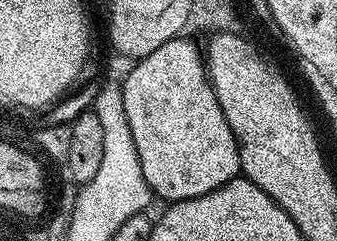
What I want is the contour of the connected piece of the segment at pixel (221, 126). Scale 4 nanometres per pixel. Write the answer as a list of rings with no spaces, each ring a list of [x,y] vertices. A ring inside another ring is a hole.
[[[178,35],[138,60],[133,67],[120,86],[131,135],[135,138],[135,151],[139,151],[139,167],[143,167],[143,179],[147,179],[154,198],[162,197],[165,203],[195,199],[238,176],[241,160],[237,140],[223,115],[223,107],[219,107],[202,50],[197,50],[196,43],[188,41],[185,35]]]

